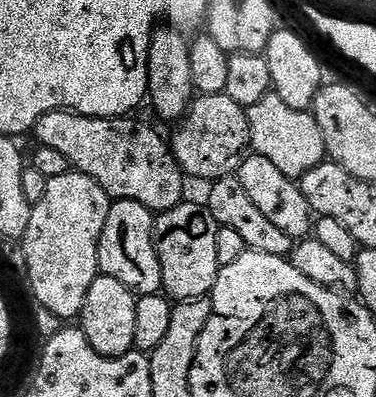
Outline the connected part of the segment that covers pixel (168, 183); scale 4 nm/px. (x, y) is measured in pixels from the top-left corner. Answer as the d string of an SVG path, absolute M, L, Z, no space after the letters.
M56 109L37 120L37 125L31 130L37 145L51 147L60 151L76 172L87 175L109 193L110 198L119 201L134 201L143 203L143 207L153 210L160 215L167 210L182 204L187 178L173 156L173 151L168 140L165 141L149 125L141 121L129 121L128 116L123 117L84 117L82 113L75 113L68 109Z

